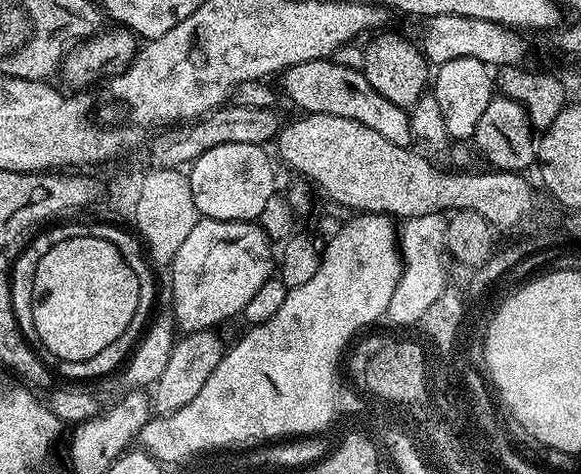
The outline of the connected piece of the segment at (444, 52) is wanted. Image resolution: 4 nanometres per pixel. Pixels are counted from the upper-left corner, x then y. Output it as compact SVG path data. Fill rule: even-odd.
M432 16L425 21L420 51L431 65L437 66L452 58L476 58L487 66L518 64L526 56L526 44L519 31L504 24L488 22L480 18L463 16Z

